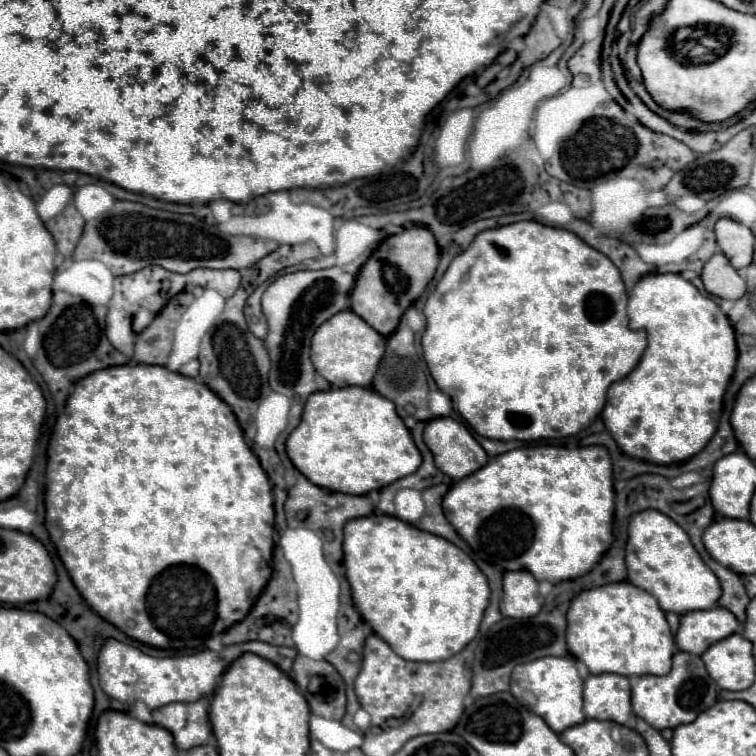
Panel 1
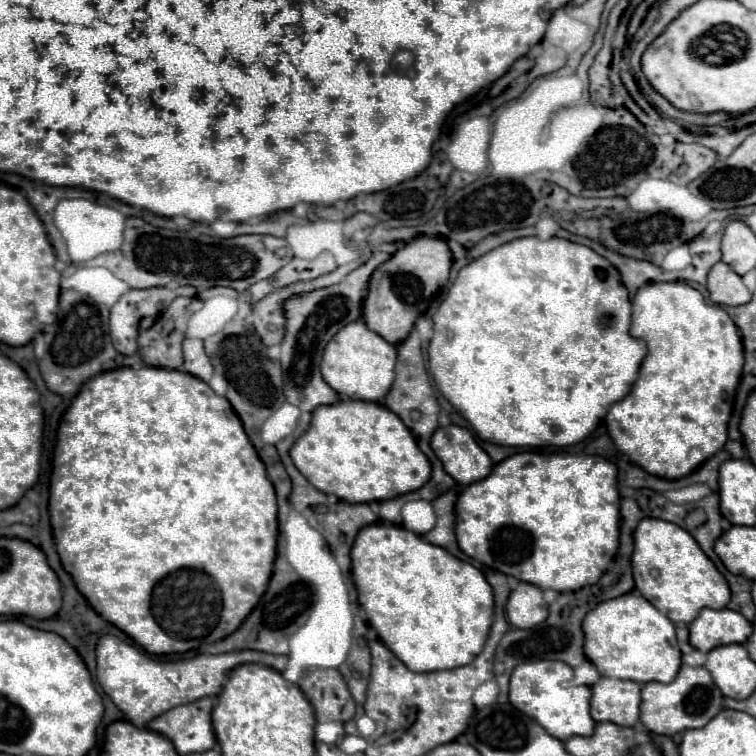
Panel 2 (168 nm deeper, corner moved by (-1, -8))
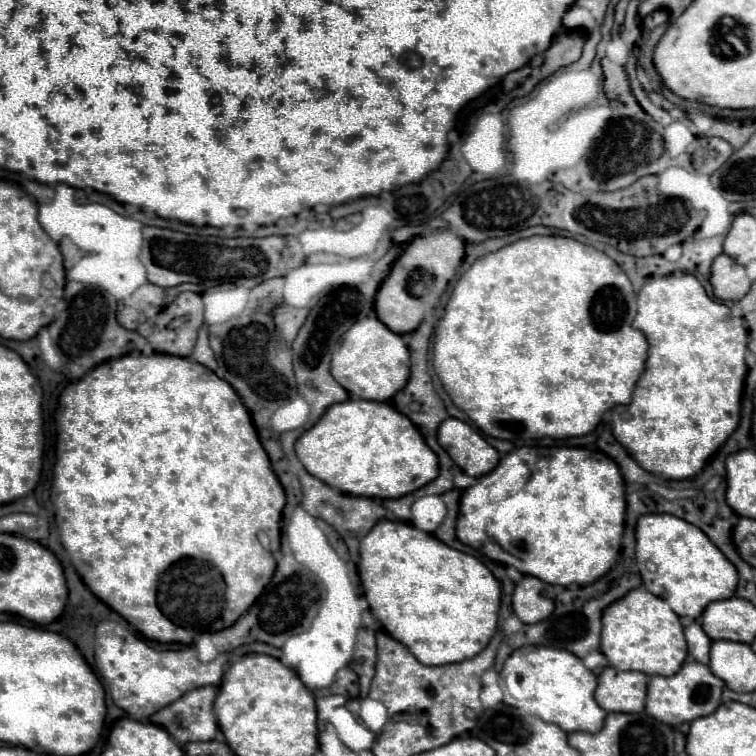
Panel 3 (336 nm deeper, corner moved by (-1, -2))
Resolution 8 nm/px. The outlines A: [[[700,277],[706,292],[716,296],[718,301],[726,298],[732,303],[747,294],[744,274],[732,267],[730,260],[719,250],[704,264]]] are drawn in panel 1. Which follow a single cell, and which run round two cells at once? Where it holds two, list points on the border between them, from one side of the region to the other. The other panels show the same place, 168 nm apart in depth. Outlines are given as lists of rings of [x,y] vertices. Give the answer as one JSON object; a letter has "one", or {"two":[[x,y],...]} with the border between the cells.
{"A":"one"}

